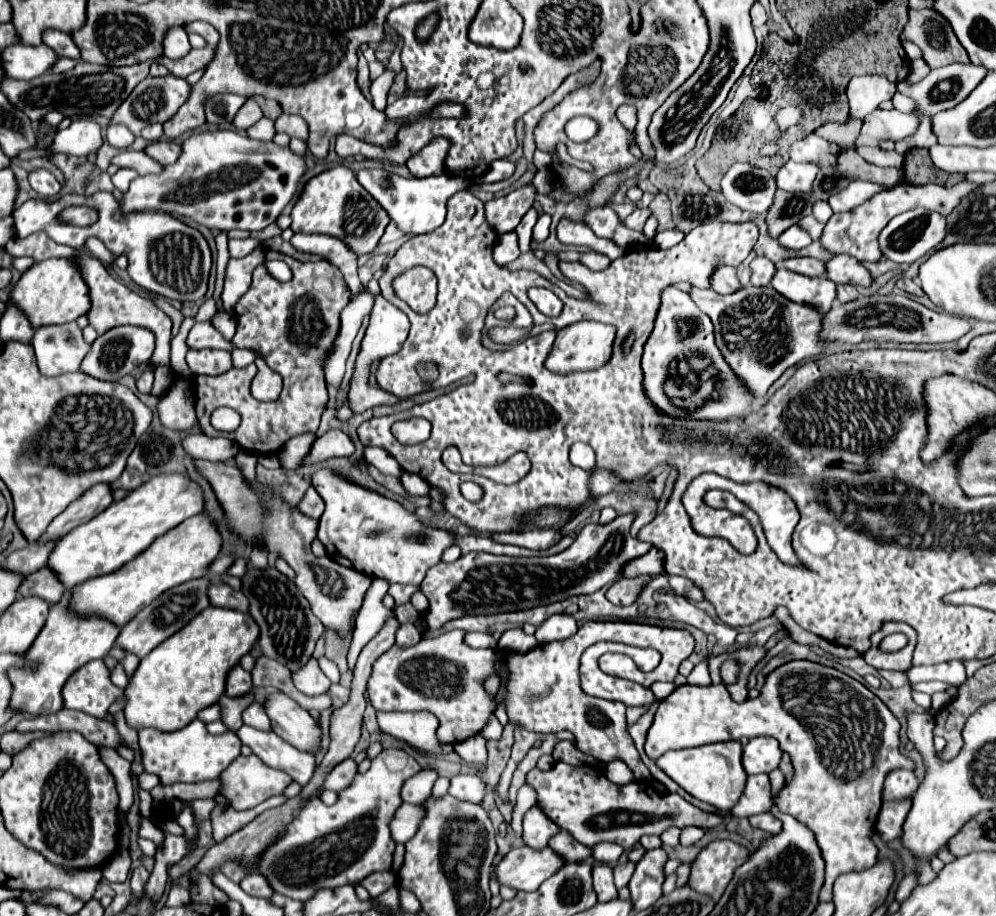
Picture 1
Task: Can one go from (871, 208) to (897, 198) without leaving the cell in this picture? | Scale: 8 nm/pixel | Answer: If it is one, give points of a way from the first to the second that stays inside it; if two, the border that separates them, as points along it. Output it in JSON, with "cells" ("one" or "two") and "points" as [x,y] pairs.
{"cells":"one","points":[[879,198]]}

